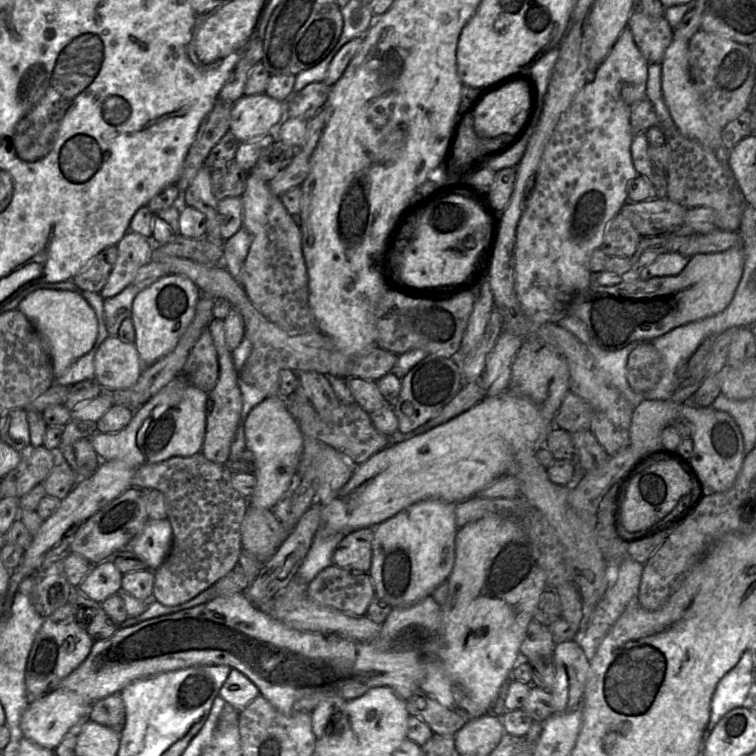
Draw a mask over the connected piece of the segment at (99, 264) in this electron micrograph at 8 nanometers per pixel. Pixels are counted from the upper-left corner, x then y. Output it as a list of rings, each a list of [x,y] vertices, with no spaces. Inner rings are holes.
[[[117,245],[102,250],[71,280],[81,290],[99,293],[109,278],[117,256]]]

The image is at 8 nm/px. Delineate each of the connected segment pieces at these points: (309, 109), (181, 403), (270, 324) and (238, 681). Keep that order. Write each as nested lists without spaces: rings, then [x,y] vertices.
[[[313,82],[293,93],[286,102],[286,117],[310,120],[326,105],[331,87],[324,82]]]
[[[183,372],[138,408],[129,424],[116,433],[96,431],[88,438],[102,461],[121,460],[131,467],[157,463],[174,456],[202,452],[206,432],[208,393],[191,384]]]
[[[251,171],[248,173],[246,189],[241,196],[243,205],[243,227],[249,232],[252,242],[244,261],[240,283],[233,278],[224,266],[207,267],[195,261],[170,256],[155,245],[152,260],[168,266],[171,274],[180,274],[191,279],[204,296],[225,298],[232,308],[237,309],[244,320],[245,337],[252,343],[252,350],[240,371],[245,383],[263,391],[267,397],[281,396],[280,371],[289,369],[294,372],[315,371],[324,375],[342,378],[358,377],[377,381],[395,367],[399,355],[373,345],[357,354],[344,354],[318,327],[309,305],[309,278],[302,248],[300,227],[287,211],[280,197],[274,195],[268,183]]]
[[[231,669],[219,696],[237,710],[244,709],[260,695],[257,686],[237,669]]]

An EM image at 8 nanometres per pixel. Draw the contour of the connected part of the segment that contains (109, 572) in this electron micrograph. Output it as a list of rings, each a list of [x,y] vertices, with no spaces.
[[[105,560],[92,565],[78,589],[88,598],[101,603],[121,591],[122,577],[113,561]]]

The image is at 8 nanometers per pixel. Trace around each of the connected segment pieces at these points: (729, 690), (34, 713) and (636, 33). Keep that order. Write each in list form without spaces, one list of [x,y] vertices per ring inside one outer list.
[[[751,649],[746,650],[736,666],[720,680],[711,703],[711,716],[704,733],[704,741],[709,737],[719,720],[734,708],[745,705],[747,696],[753,686],[754,665]]]
[[[55,687],[43,697],[28,703],[21,716],[20,729],[24,738],[42,747],[55,749],[73,725],[88,718],[91,708],[92,703],[87,702],[77,693]]]
[[[636,5],[628,21],[634,41],[649,63],[661,64],[673,40],[673,28],[664,16],[651,17]]]

